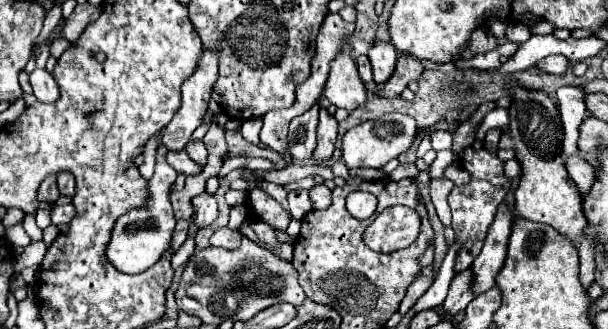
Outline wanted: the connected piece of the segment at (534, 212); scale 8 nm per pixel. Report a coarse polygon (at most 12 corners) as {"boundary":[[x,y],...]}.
{"boundary":[[514,87],[510,131],[516,213],[572,243],[588,221],[562,165],[564,135],[544,91]]}

